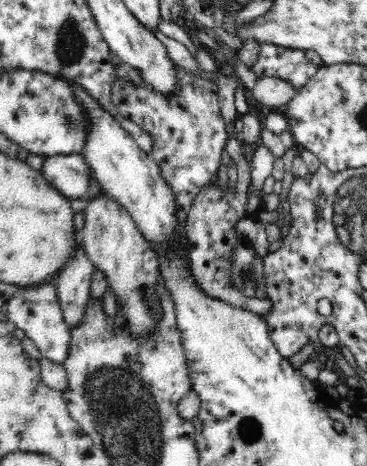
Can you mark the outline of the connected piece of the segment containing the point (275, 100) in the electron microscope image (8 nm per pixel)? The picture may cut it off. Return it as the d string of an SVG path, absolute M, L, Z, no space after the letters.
M271 76L257 81L251 92L257 102L265 104L271 110L282 110L293 98L296 89L289 82Z

